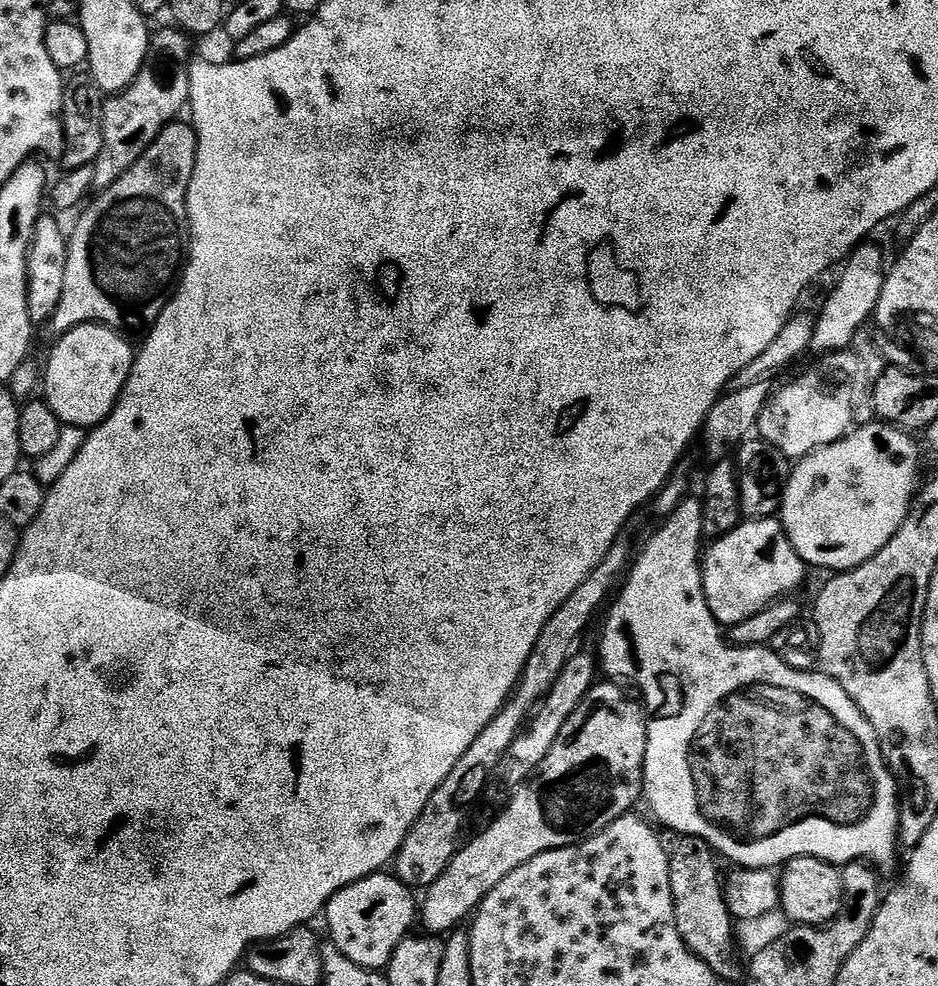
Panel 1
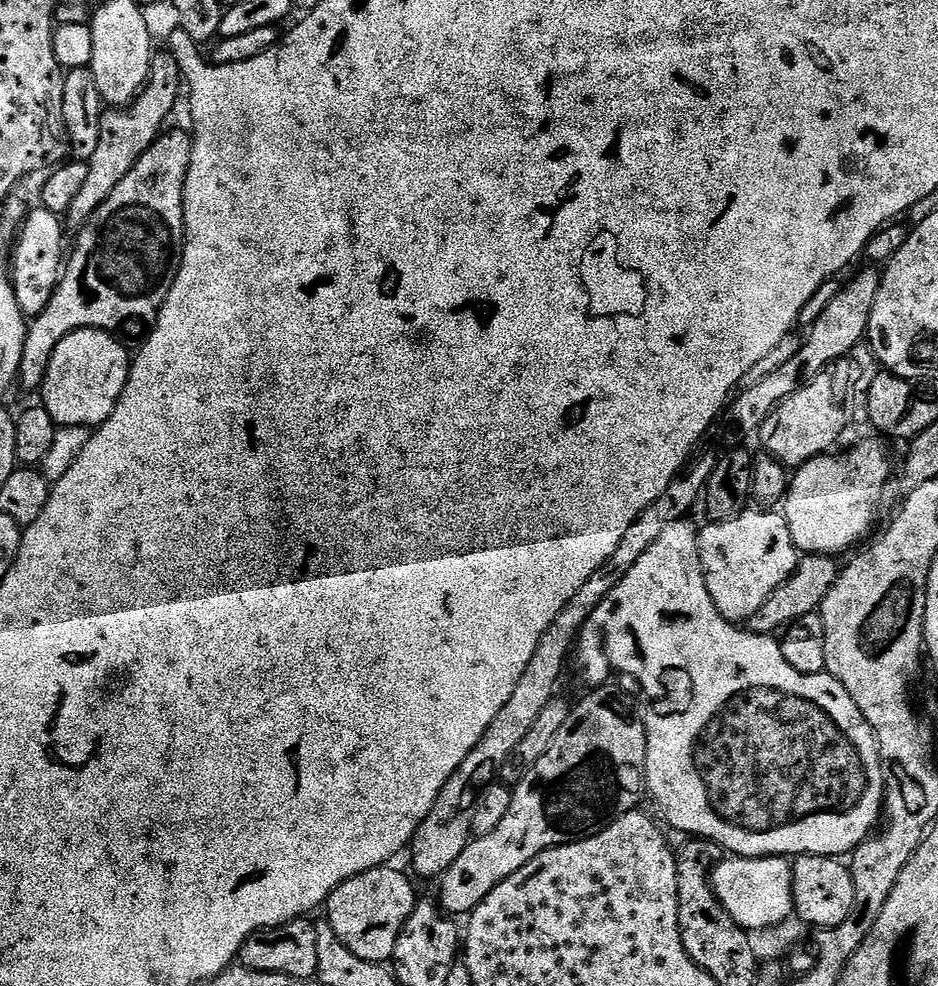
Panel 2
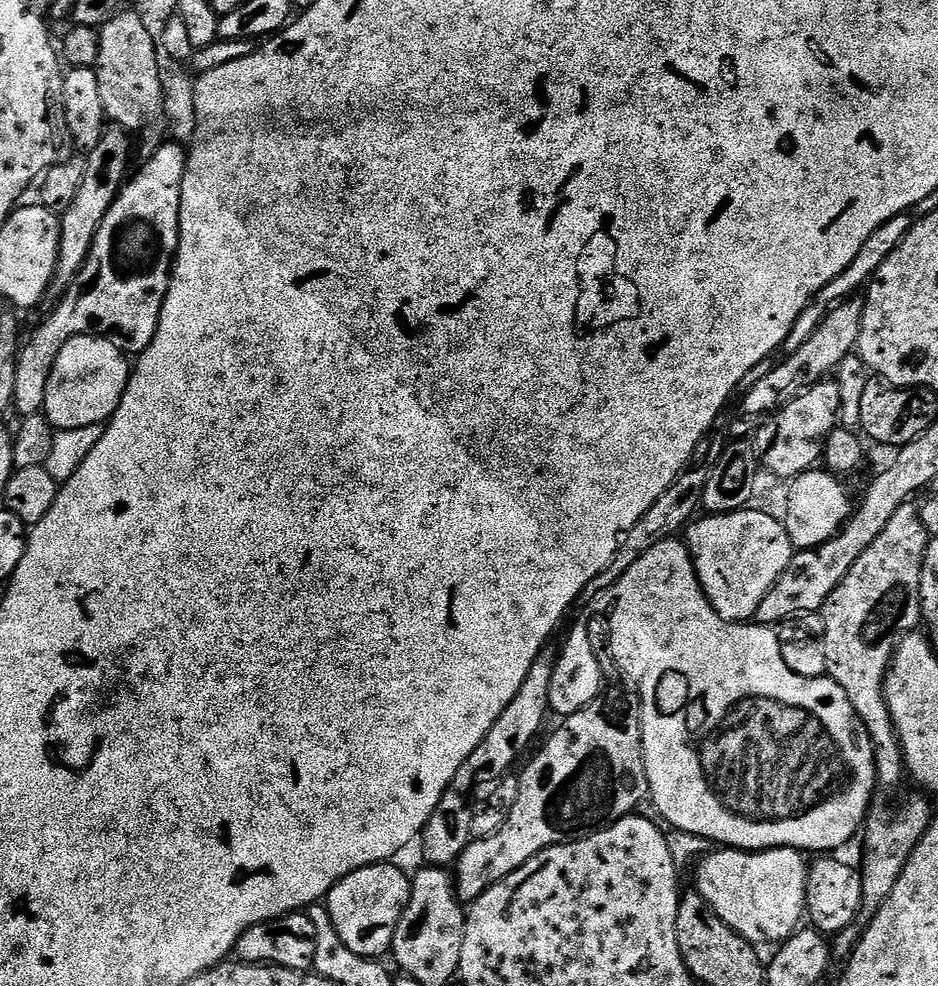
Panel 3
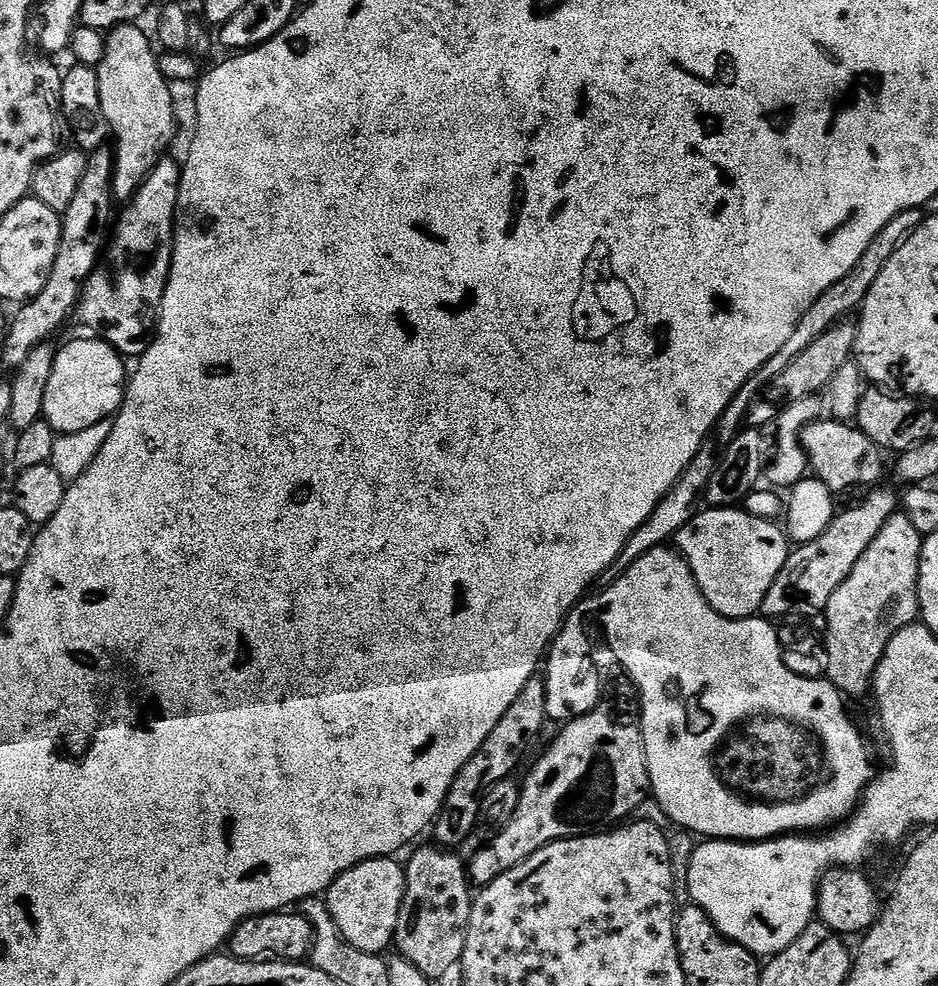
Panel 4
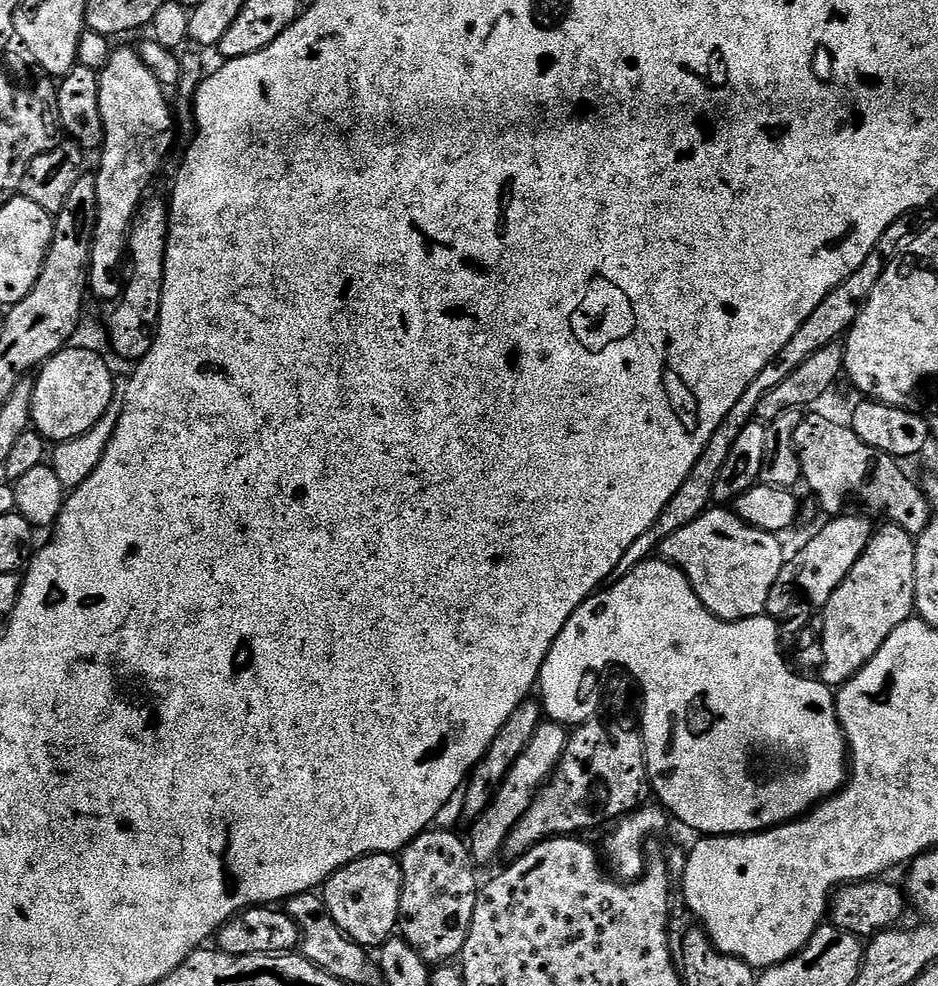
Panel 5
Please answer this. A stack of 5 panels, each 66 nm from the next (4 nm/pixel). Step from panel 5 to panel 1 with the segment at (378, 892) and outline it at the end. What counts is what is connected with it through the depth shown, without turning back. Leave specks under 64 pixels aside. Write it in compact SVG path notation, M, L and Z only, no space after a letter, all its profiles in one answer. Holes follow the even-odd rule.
M381 870L374 876L367 876L350 886L346 886L341 892L332 895L332 901L326 909L328 916L328 932L331 943L338 946L351 961L358 962L363 968L377 970L387 969L392 961L394 950L404 941L404 937L413 931L412 923L418 920L418 900L414 897L413 889L401 882L400 877Z

